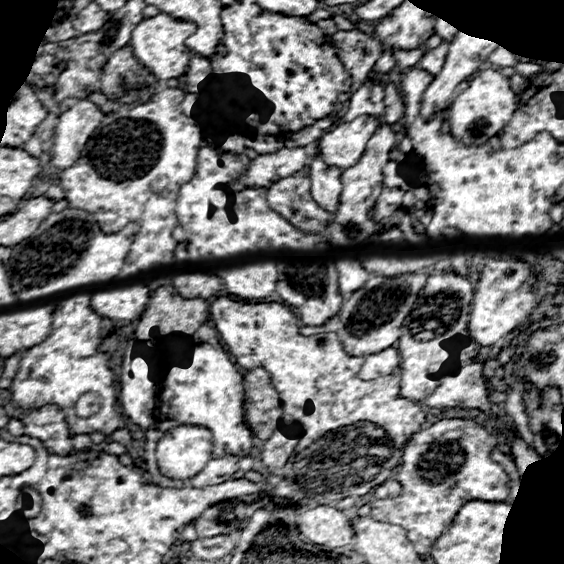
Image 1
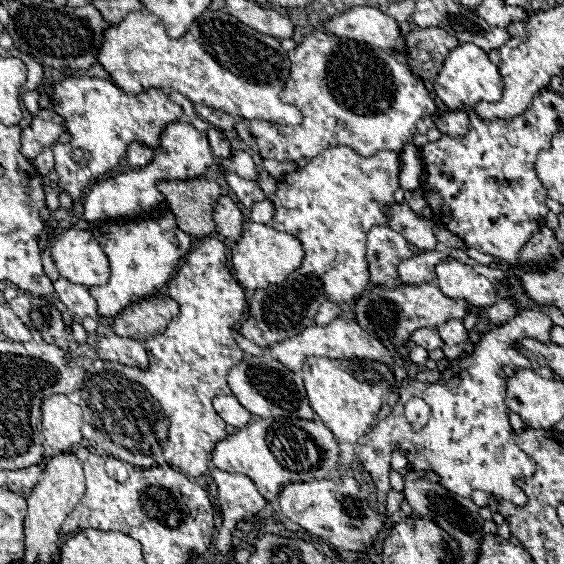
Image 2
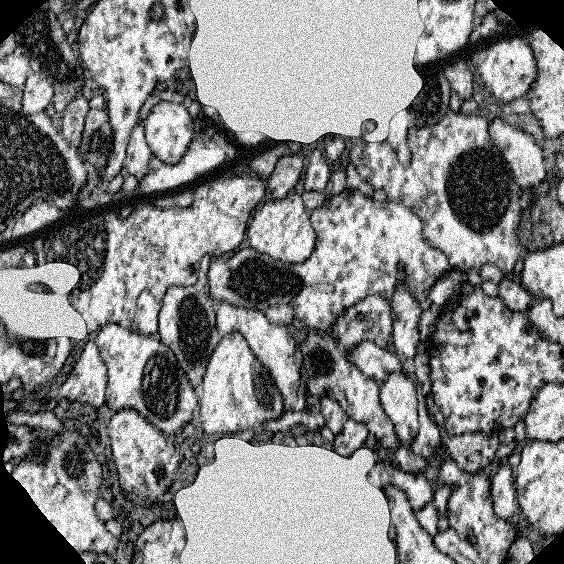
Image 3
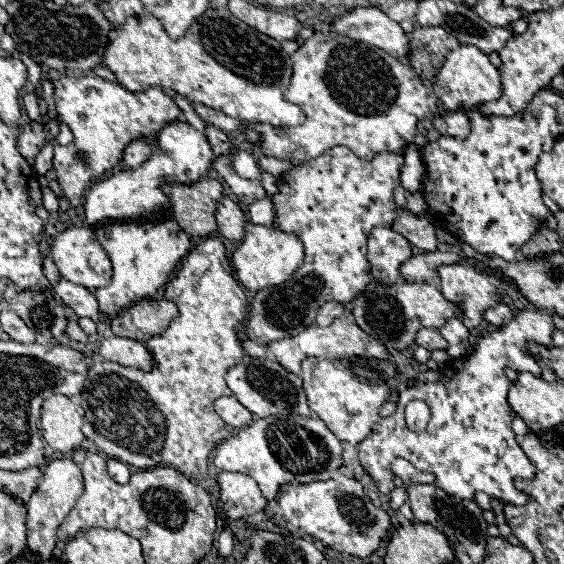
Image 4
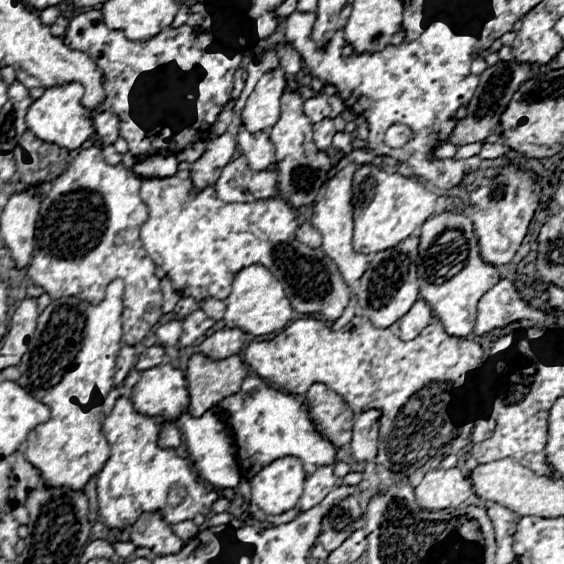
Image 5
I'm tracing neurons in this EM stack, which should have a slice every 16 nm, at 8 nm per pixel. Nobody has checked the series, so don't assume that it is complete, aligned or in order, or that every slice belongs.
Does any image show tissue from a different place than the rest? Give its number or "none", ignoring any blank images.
none

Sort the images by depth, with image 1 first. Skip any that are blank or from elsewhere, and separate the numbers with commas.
1, 3, 5, 2, 4

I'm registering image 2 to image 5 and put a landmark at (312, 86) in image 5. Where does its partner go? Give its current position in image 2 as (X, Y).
(474, 331)

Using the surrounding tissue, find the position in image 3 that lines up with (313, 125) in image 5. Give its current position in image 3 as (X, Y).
(347, 417)

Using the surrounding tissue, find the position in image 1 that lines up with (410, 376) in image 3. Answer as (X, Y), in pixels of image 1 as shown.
(320, 143)

